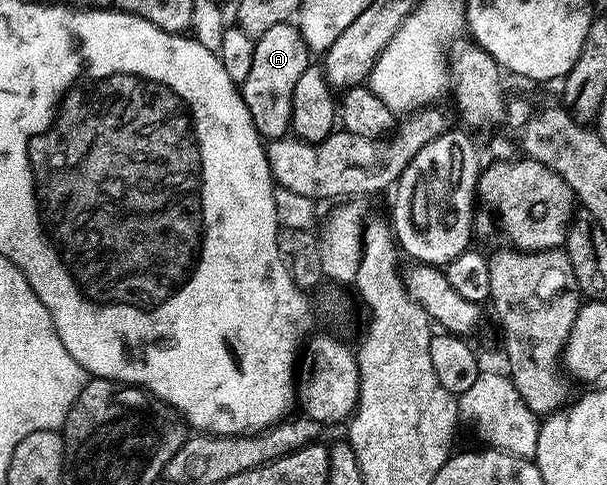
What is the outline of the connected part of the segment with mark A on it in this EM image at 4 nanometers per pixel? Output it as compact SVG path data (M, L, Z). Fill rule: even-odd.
M293 21L277 22L268 28L268 32L261 34L254 43L254 55L252 56L252 68L248 76L240 83L240 93L248 112L252 116L252 124L257 128L263 139L270 140L275 136L282 136L291 129L293 116L293 89L301 74L312 64L312 53L302 39L297 25Z

